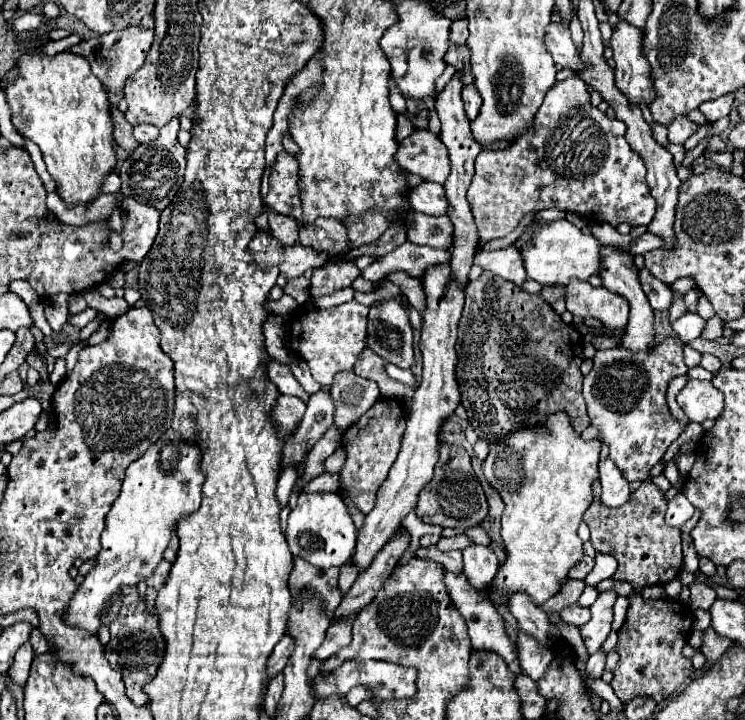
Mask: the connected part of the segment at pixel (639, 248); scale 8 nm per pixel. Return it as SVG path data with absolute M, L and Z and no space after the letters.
M645 232L645 234L639 236L637 240L633 240L629 252L631 252L631 254L647 254L647 252L657 250L657 248L663 248L661 238L657 238L657 234L649 234L649 232Z

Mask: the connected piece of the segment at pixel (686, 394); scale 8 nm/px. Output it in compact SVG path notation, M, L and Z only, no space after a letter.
M687 380L685 388L677 394L677 404L683 408L691 422L703 422L707 418L717 418L723 410L723 394L707 380Z

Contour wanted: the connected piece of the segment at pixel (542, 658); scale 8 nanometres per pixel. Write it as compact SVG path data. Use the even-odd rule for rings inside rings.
M519 632L519 664L525 674L529 674L533 680L539 680L545 676L545 670L549 670L553 662L553 650L537 644L531 636Z

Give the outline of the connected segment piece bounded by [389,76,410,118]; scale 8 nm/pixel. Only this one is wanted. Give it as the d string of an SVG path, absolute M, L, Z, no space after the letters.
M390 76L389 89L390 89L389 100L395 113L396 114L404 113L410 118L410 115L407 112L406 108L405 107L403 108L403 95L397 88L397 85L395 84L392 76Z

